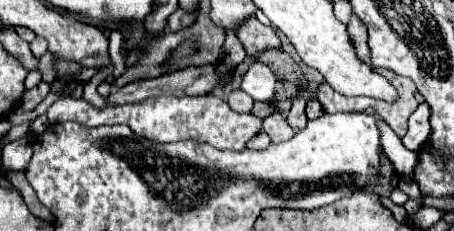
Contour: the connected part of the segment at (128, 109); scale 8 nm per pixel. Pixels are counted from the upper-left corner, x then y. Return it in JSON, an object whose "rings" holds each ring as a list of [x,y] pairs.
{"rings":[[[214,94],[206,96],[162,96],[152,98],[140,104],[126,104],[126,106],[108,106],[108,108],[94,108],[86,100],[74,100],[70,96],[60,98],[54,102],[48,110],[48,122],[80,122],[86,126],[102,126],[102,124],[128,124],[130,130],[142,138],[148,138],[152,142],[182,142],[182,140],[194,140],[200,144],[210,144],[214,148],[230,148],[230,150],[242,150],[246,148],[246,142],[254,138],[260,128],[262,120],[254,114],[238,114],[234,112],[222,98]]]}

